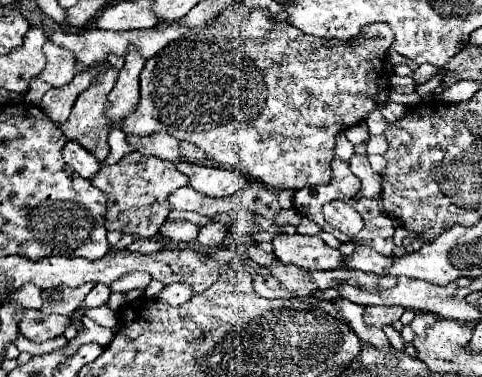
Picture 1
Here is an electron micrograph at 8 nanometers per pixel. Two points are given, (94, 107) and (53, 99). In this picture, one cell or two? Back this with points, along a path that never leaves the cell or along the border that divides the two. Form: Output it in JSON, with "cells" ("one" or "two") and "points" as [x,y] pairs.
{"cells":"two","points":[[60,127],[68,121],[76,98],[86,88],[90,87],[90,84],[101,73],[102,66]]}

